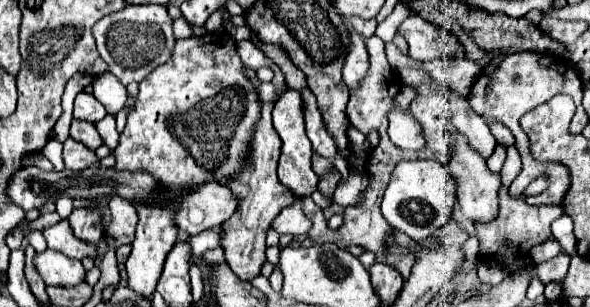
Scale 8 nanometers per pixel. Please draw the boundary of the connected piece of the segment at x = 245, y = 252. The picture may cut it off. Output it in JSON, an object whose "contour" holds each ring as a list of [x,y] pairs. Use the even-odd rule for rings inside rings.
{"contour":[[[273,102],[261,104],[261,118],[257,120],[255,130],[253,130],[251,154],[249,154],[245,168],[235,178],[217,180],[219,184],[227,186],[231,194],[239,200],[235,214],[219,226],[219,236],[221,236],[221,248],[225,250],[225,260],[229,268],[245,282],[251,282],[255,276],[261,274],[261,268],[265,264],[265,248],[267,248],[265,236],[271,226],[271,220],[283,208],[291,206],[297,198],[277,178],[277,160],[281,154],[281,142],[271,124],[271,110],[273,110]]]}

